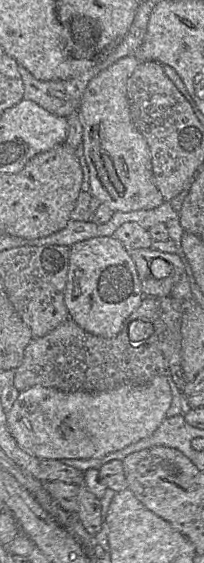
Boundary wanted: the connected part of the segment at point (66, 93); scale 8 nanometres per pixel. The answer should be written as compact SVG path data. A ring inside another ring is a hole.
M98 64L67 80L41 81L34 78L23 66L18 65L18 71L23 82L23 99L33 101L51 114L65 118L78 111L89 81L100 73Z

